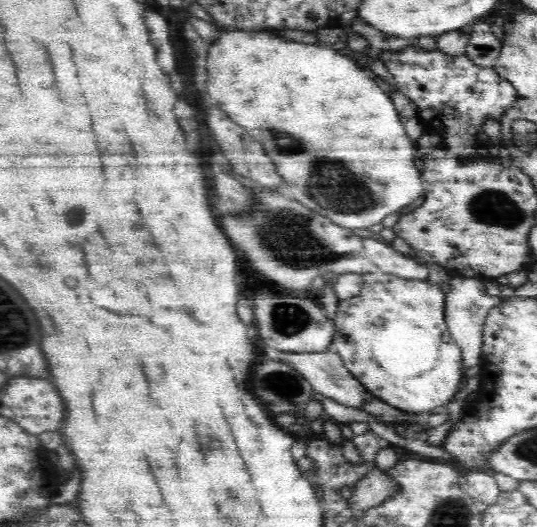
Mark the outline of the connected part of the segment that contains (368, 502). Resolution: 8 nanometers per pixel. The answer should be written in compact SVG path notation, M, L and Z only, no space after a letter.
M379 468L369 471L353 487L353 496L348 503L353 509L365 511L403 492L403 485L389 471Z

